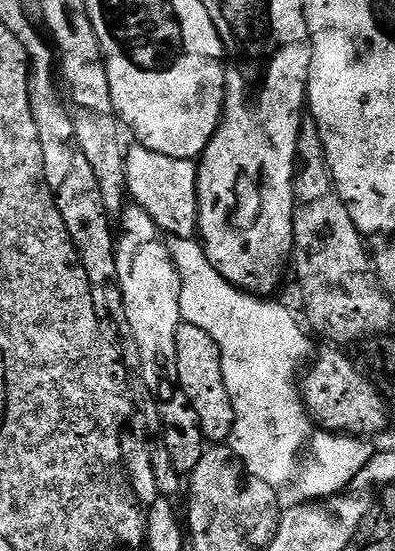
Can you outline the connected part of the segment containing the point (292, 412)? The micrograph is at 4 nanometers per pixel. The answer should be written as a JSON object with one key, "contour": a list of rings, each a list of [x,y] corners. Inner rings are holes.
{"contour":[[[178,237],[170,240],[168,246],[181,280],[179,307],[182,322],[207,331],[207,335],[215,339],[215,347],[219,347],[223,381],[227,395],[231,395],[231,407],[235,407],[235,427],[228,444],[237,458],[243,462],[248,473],[263,479],[277,492],[282,510],[344,494],[352,486],[355,475],[359,475],[359,471],[363,471],[369,461],[370,442],[322,429],[310,417],[305,402],[301,400],[298,382],[293,382],[293,365],[304,366],[311,357],[310,334],[303,328],[302,322],[293,318],[287,306],[273,301],[277,299],[266,299],[261,295],[247,293],[244,289],[236,289],[230,281],[223,279],[223,275],[219,275],[219,271],[206,257],[205,246],[200,240]]]}

